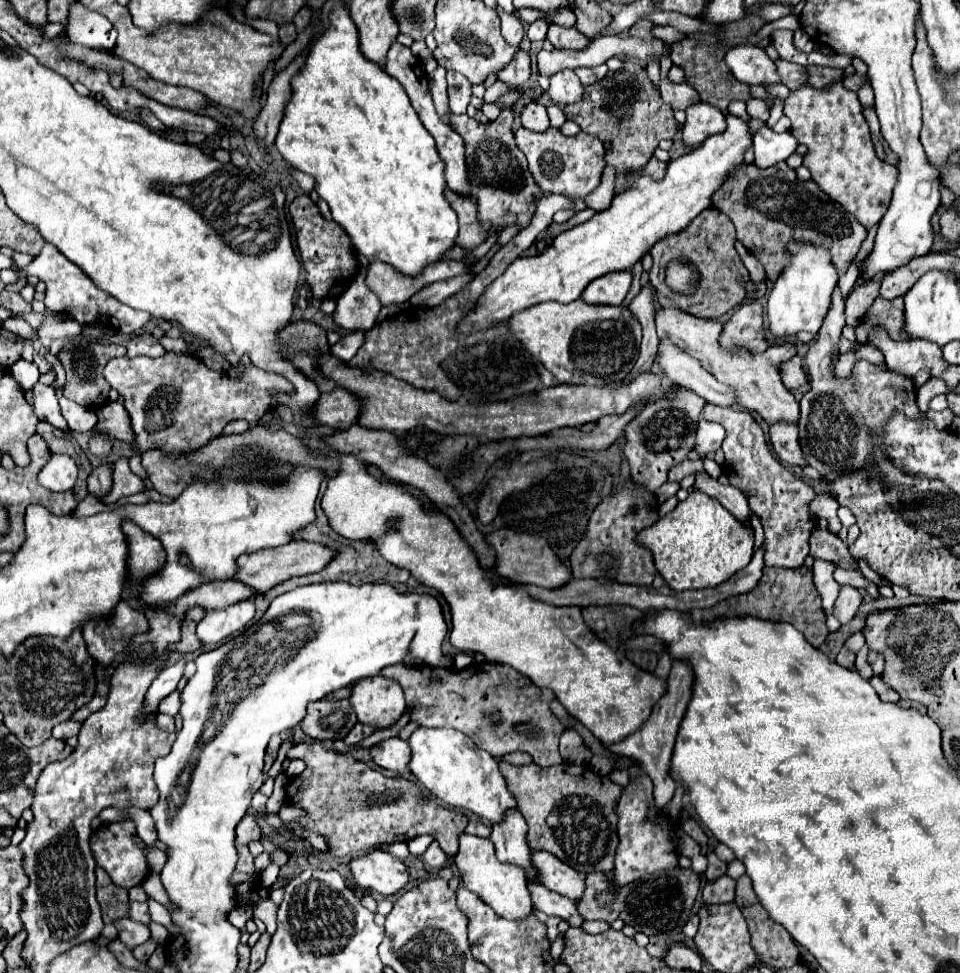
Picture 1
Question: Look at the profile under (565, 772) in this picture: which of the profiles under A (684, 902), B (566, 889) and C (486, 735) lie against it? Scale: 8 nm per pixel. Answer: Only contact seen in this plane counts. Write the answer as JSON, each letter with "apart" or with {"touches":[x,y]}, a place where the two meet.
{"A":{"touches":[597,871]},"B":{"touches":[560,859]},"C":{"touches":[548,765]}}

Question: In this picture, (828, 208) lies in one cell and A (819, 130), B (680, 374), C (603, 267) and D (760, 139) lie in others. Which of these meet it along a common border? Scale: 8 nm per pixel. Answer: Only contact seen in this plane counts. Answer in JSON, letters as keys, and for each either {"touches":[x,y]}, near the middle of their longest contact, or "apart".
{"A":{"touches":[839,203]},"B":"apart","C":{"touches":[725,182]},"D":{"touches":[766,167]}}

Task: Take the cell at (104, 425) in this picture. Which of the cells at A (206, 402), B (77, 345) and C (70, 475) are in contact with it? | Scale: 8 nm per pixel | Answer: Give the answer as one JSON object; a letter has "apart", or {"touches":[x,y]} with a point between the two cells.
{"A":{"touches":[128,418]},"B":{"touches":[101,404]},"C":"apart"}

